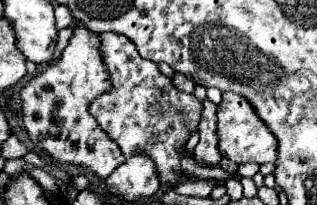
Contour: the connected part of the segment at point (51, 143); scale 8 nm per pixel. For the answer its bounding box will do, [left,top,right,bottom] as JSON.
[22,22,126,178]

